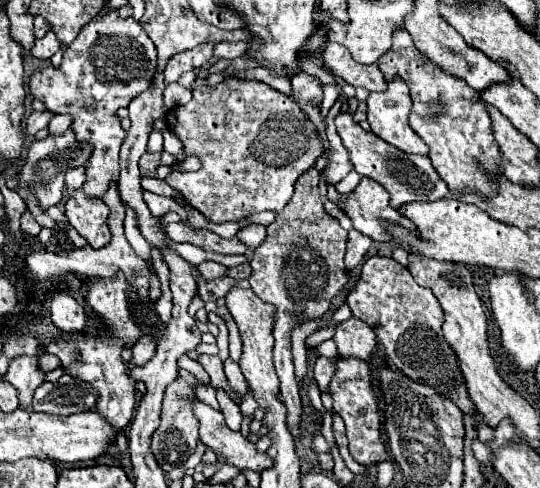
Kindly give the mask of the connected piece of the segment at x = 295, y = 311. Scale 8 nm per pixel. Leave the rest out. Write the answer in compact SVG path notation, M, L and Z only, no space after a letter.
M315 168L307 170L305 174L299 176L299 180L295 182L295 194L291 196L289 204L277 214L275 222L267 226L267 238L265 242L261 242L253 254L251 254L251 276L249 276L249 284L255 290L255 294L263 300L275 306L275 328L273 328L273 336L275 336L275 344L273 344L273 364L281 382L279 388L279 398L283 400L283 404L287 406L287 426L293 432L293 436L299 434L299 422L301 422L301 398L299 398L299 390L297 390L297 380L295 380L295 370L293 370L293 356L291 356L291 332L307 322L313 322L317 318L321 318L329 308L331 308L331 300L335 298L335 294L347 284L349 280L349 272L345 268L343 256L345 256L345 242L347 242L347 230L343 230L339 226L339 222L335 218L331 218L321 202L319 190L319 172Z

